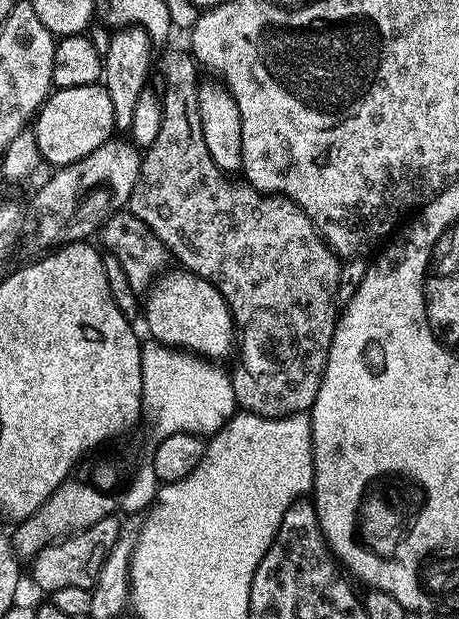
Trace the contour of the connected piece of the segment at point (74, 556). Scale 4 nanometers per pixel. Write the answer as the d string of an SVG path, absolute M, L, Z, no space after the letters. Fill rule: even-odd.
M111 516L92 524L86 530L79 530L67 534L45 546L39 554L34 555L34 582L42 590L53 592L60 588L84 588L94 590L102 565L108 560L116 544L120 528L118 528L117 517Z

